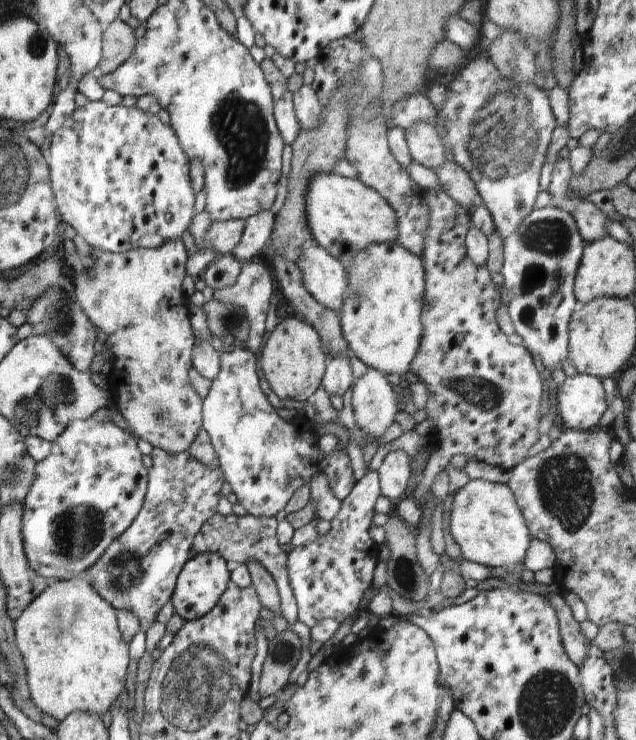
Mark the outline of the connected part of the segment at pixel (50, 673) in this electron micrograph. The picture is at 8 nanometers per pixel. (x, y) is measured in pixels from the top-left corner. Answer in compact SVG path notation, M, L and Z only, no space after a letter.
M86 579L50 581L47 588L24 608L16 621L15 642L27 673L27 684L34 705L58 721L73 711L104 716L112 702L125 697L125 681L130 651L118 629L116 609L103 600Z

